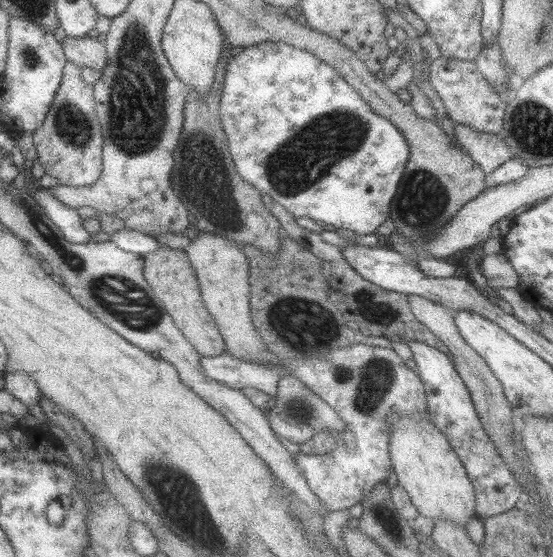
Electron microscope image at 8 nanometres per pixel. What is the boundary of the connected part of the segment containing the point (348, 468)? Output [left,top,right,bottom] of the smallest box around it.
[201,344,429,511]

